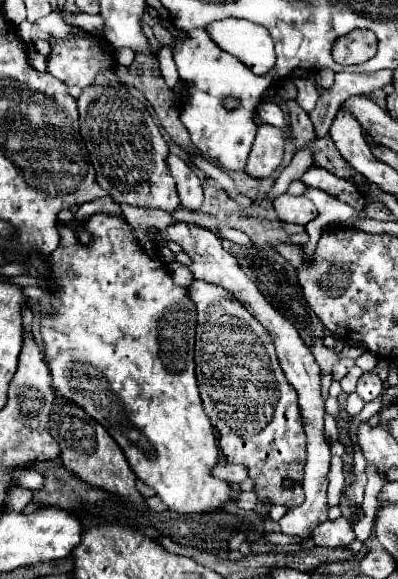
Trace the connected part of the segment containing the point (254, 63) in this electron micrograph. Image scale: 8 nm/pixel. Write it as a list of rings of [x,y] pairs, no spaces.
[[[225,18],[207,24],[211,40],[227,54],[241,60],[253,74],[267,74],[275,66],[273,40],[267,28],[241,18]]]

